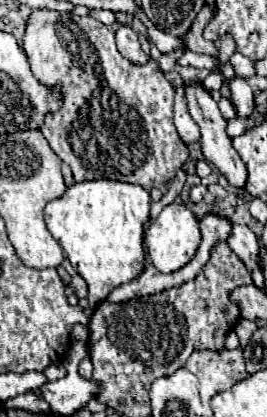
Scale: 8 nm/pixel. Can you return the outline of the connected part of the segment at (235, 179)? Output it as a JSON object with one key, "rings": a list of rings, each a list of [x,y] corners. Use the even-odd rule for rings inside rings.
{"rings":[[[184,82],[184,98],[190,110],[190,116],[194,118],[194,122],[200,126],[200,144],[202,144],[202,154],[208,162],[212,162],[214,166],[218,166],[218,170],[228,178],[230,184],[244,188],[244,180],[248,178],[248,170],[244,168],[244,162],[240,160],[238,152],[232,146],[232,138],[226,134],[226,120],[222,118],[218,104],[212,100],[210,92],[198,84],[198,82]]]}

